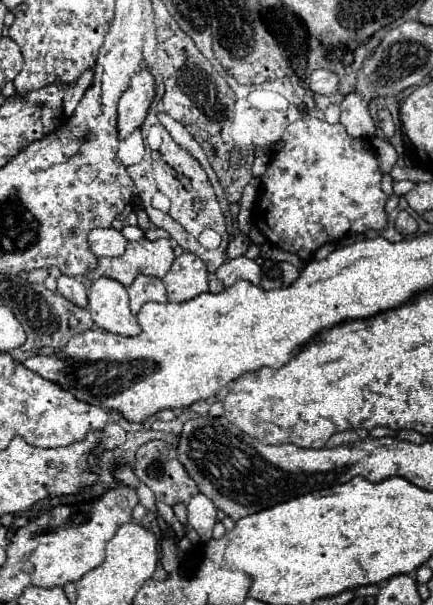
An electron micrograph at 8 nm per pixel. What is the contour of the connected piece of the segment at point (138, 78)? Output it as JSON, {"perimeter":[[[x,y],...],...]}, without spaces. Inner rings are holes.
{"perimeter":[[[142,68],[130,78],[128,90],[118,102],[118,136],[126,138],[142,126],[148,108],[156,96],[156,82],[148,68]]]}

